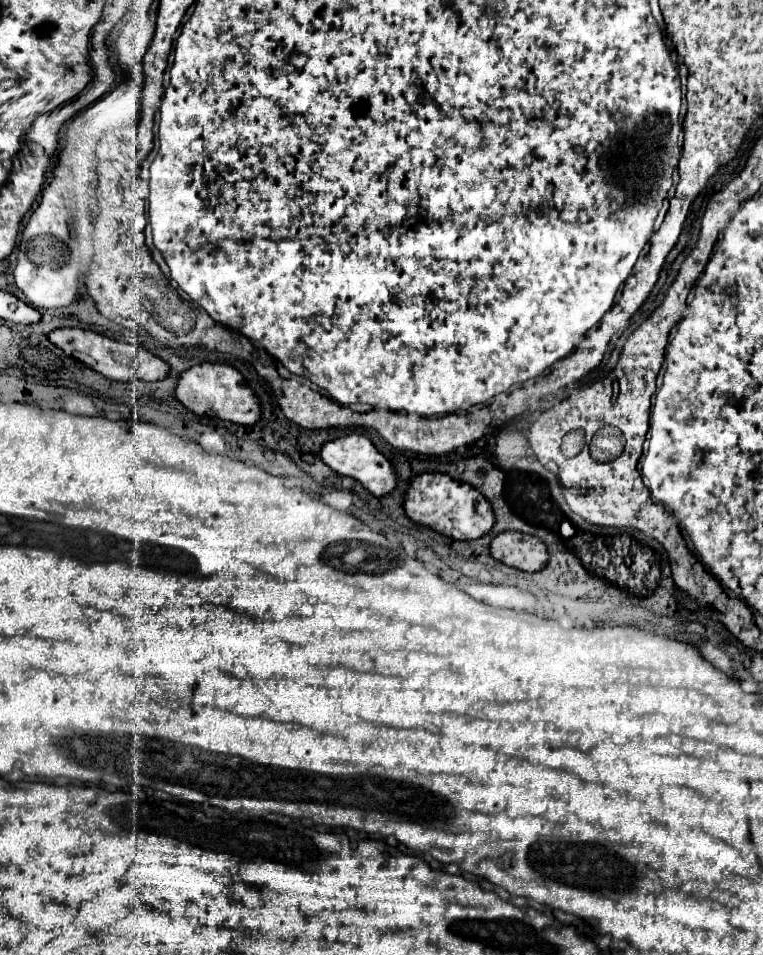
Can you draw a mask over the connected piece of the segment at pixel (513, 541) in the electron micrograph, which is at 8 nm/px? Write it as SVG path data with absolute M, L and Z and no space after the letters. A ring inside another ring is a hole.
M514 530L500 532L492 540L490 556L500 560L506 566L512 566L524 572L542 570L548 562L548 552L546 552L546 546L540 542L540 538L514 532ZM526 564L536 564L536 566L526 566Z

